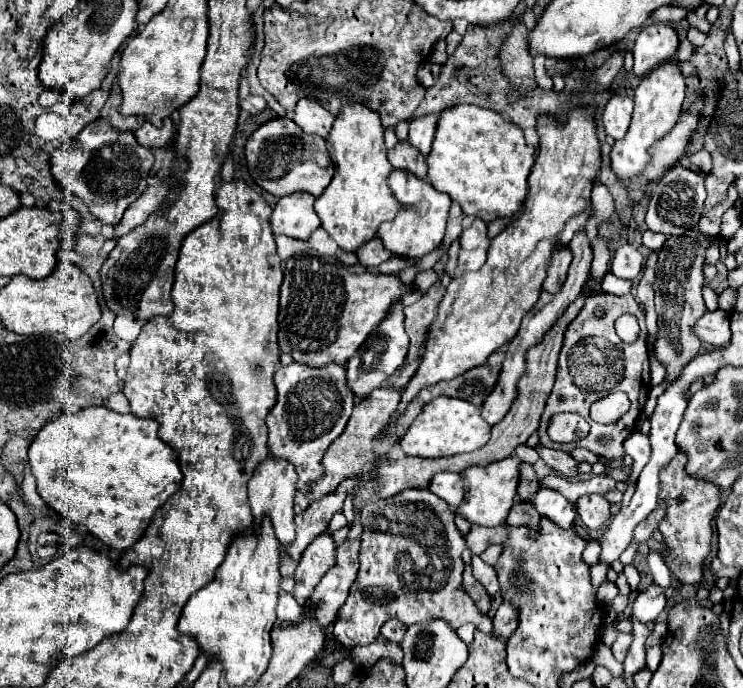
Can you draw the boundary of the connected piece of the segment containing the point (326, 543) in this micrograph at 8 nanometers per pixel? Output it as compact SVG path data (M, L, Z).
M323 531L305 551L295 571L295 599L305 605L307 597L311 597L313 589L321 581L321 577L335 565L337 561L337 545L331 531Z

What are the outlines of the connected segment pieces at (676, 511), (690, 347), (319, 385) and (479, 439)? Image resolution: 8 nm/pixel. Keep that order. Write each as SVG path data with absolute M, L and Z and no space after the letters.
M677 453L667 471L663 471L659 499L671 501L671 507L667 509L665 519L659 523L659 531L663 533L665 543L671 549L663 551L665 563L671 567L671 571L681 579L681 583L699 583L703 573L701 565L711 545L711 519L719 507L719 489L715 489L715 485L707 481L695 481L687 477L683 469L685 463L685 457Z
M697 227L689 229L685 235L671 235L665 245L657 251L659 261L657 261L657 279L655 279L655 309L657 309L657 325L659 325L659 341L655 345L653 357L663 361L667 365L667 375L665 379L673 381L683 367L699 353L699 339L693 337L691 325L707 311L703 297L701 297L701 287L705 283L703 275L703 263L705 263L705 251L711 245L719 245L721 237L719 235L705 235Z
M291 363L275 371L277 405L267 417L269 449L275 453L275 457L287 457L297 467L297 489L303 493L309 489L311 481L317 481L323 475L321 459L327 447L343 433L351 417L353 397L351 391L347 391L345 381L343 365L327 365L323 369L315 369L303 363Z
M437 397L429 401L423 411L415 417L407 433L401 437L399 445L405 455L409 457L423 457L423 459L439 459L439 457L453 457L459 453L469 453L483 447L491 437L491 425L483 421L481 409L471 405L463 399L453 397Z

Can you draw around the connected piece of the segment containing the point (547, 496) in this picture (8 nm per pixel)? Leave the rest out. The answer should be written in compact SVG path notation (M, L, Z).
M537 491L537 495L535 495L535 507L537 507L539 515L549 517L561 529L569 529L573 525L575 517L577 517L575 505L571 501L567 501L557 491Z

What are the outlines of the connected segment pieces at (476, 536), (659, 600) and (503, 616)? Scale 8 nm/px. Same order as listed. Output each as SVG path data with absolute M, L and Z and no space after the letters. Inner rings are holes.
M499 525L499 529L487 529L487 527L479 527L479 529L471 529L465 539L467 539L467 547L475 553L481 555L491 543L505 543L509 539L507 533L507 525Z
M649 585L645 587L633 603L633 617L639 619L643 625L651 625L655 623L655 619L659 617L659 613L665 609L665 593L659 585Z
M503 601L497 609L497 615L493 617L493 633L495 637L507 637L511 635L511 631L515 631L517 627L517 611L513 609L513 605L509 605L509 601Z

